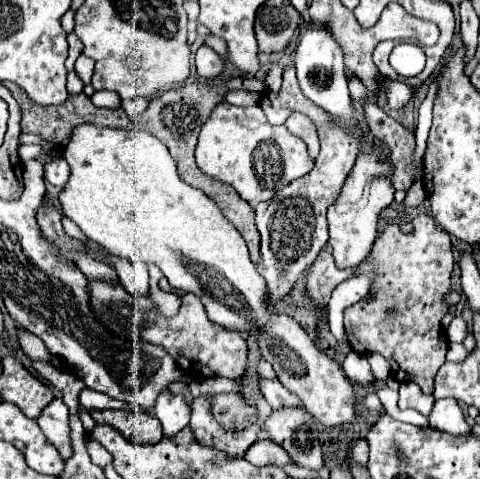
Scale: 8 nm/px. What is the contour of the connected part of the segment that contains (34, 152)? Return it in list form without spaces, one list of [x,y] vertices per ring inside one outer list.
[[[21,145],[19,147],[19,157],[21,161],[29,161],[35,157],[41,157],[41,147],[39,145]]]

